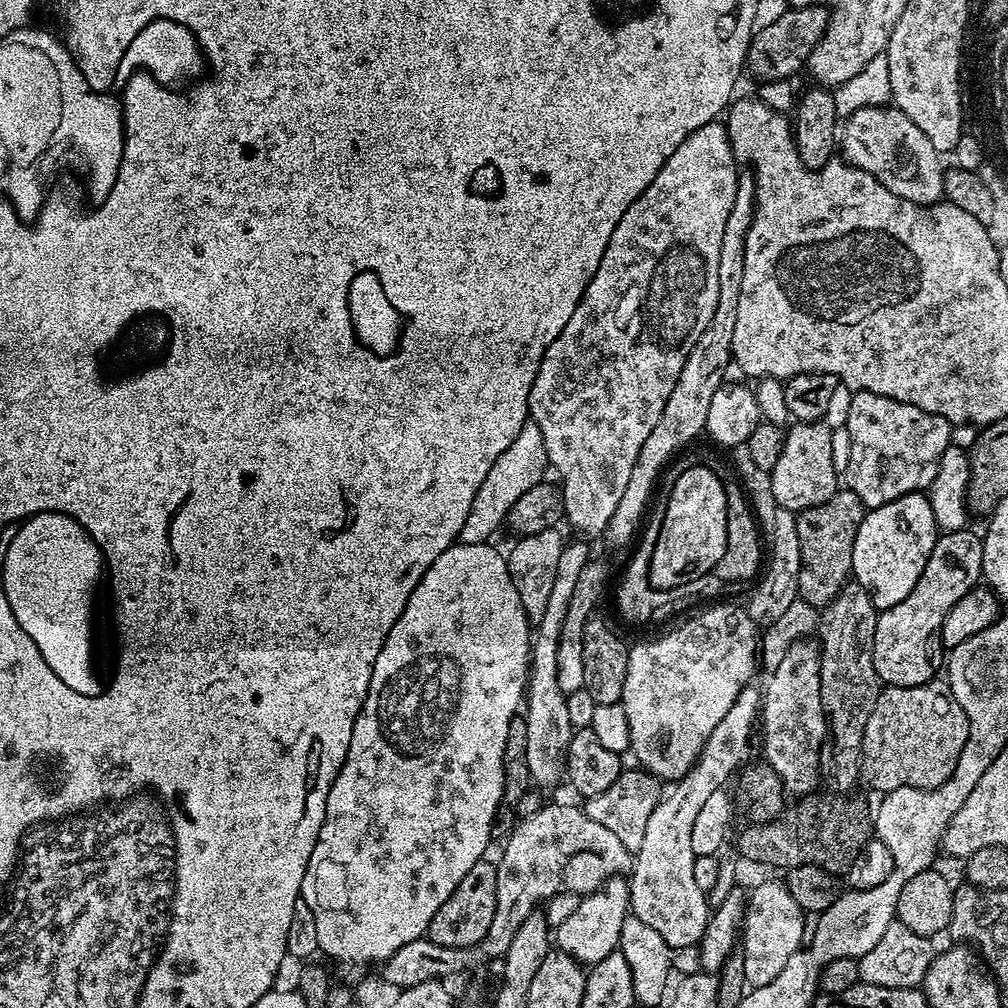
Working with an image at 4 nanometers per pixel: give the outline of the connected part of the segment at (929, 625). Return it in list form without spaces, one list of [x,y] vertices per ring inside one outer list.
[[[960,528],[956,532],[946,532],[937,535],[936,545],[926,562],[926,570],[922,570],[922,578],[914,582],[914,590],[898,602],[898,606],[890,606],[883,609],[877,618],[877,629],[874,631],[873,640],[873,666],[877,671],[877,678],[881,685],[901,688],[902,686],[922,686],[937,679],[942,661],[946,656],[946,649],[940,631],[942,622],[946,622],[946,614],[972,588],[977,587],[982,580],[982,554],[984,553],[984,541],[979,535],[975,536],[972,530]]]

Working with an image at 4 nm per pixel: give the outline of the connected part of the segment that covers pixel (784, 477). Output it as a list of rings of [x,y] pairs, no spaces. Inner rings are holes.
[[[793,423],[784,434],[782,455],[770,473],[772,496],[775,507],[785,508],[791,512],[801,512],[810,506],[826,502],[838,491],[838,464],[836,468],[836,444],[832,441],[832,432],[827,423],[814,424]]]

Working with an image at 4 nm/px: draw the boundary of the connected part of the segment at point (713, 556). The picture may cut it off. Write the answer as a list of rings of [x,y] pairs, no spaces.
[[[707,463],[694,464],[676,474],[674,490],[670,490],[670,498],[666,502],[666,518],[662,522],[662,530],[658,534],[658,542],[650,558],[648,571],[653,588],[679,590],[686,582],[709,575],[715,569],[718,558],[722,558],[722,550],[726,550],[724,499],[729,489],[725,481],[720,480],[718,474],[714,474],[714,470],[708,468]]]

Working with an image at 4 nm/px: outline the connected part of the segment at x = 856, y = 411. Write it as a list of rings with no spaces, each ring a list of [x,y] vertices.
[[[853,392],[848,404],[848,465],[843,465],[842,476],[848,479],[847,491],[858,494],[865,509],[871,510],[894,498],[902,498],[911,492],[924,492],[938,474],[938,462],[952,443],[952,425],[938,414],[918,410],[918,406],[886,398],[882,394]]]

